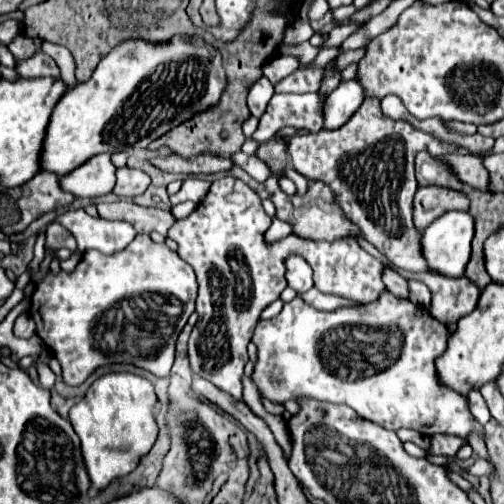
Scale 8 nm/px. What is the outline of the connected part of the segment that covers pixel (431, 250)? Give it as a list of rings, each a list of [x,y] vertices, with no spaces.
[[[448,211],[438,217],[422,235],[422,257],[430,269],[430,273],[438,273],[444,277],[462,277],[466,271],[466,263],[470,261],[470,241],[474,235],[474,221],[468,213]]]

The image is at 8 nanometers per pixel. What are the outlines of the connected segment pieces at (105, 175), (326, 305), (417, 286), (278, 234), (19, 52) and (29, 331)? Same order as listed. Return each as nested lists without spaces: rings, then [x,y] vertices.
[[[94,155],[84,165],[60,177],[60,185],[76,197],[100,197],[112,191],[116,183],[114,171],[116,167],[110,163],[110,155]]]
[[[316,287],[308,289],[308,291],[302,293],[300,297],[306,299],[308,305],[312,305],[312,307],[316,307],[316,309],[322,309],[322,311],[324,311],[324,309],[338,309],[338,307],[342,307],[342,305],[354,305],[352,301],[344,301],[344,299],[340,299],[340,297],[336,297],[336,295],[326,295],[326,293],[318,291]]]
[[[408,279],[409,299],[418,306],[429,307],[431,303],[431,292],[421,281]]]
[[[274,217],[270,229],[266,231],[266,239],[268,239],[268,241],[272,241],[272,239],[282,239],[282,237],[286,237],[286,235],[290,235],[290,233],[292,233],[292,225]]]
[[[22,33],[16,35],[16,39],[8,45],[8,49],[12,51],[12,55],[14,55],[18,61],[26,61],[26,59],[30,59],[30,57],[38,51],[33,39]]]
[[[28,313],[21,314],[15,321],[13,334],[19,338],[29,339],[36,334],[36,325]]]

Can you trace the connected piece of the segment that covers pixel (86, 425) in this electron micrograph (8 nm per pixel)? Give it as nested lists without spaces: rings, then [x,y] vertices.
[[[108,373],[104,377],[100,377],[98,381],[94,381],[88,389],[88,393],[84,395],[84,399],[74,405],[70,409],[70,423],[74,427],[74,431],[78,433],[78,437],[82,439],[82,455],[86,459],[86,467],[90,471],[90,481],[92,481],[92,489],[104,489],[114,477],[118,475],[126,475],[130,473],[142,455],[146,455],[150,451],[150,447],[156,441],[156,421],[152,417],[152,405],[156,403],[156,393],[154,393],[154,385],[134,373]]]

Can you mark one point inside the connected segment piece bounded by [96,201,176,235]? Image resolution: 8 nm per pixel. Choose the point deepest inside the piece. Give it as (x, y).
(145, 219)

